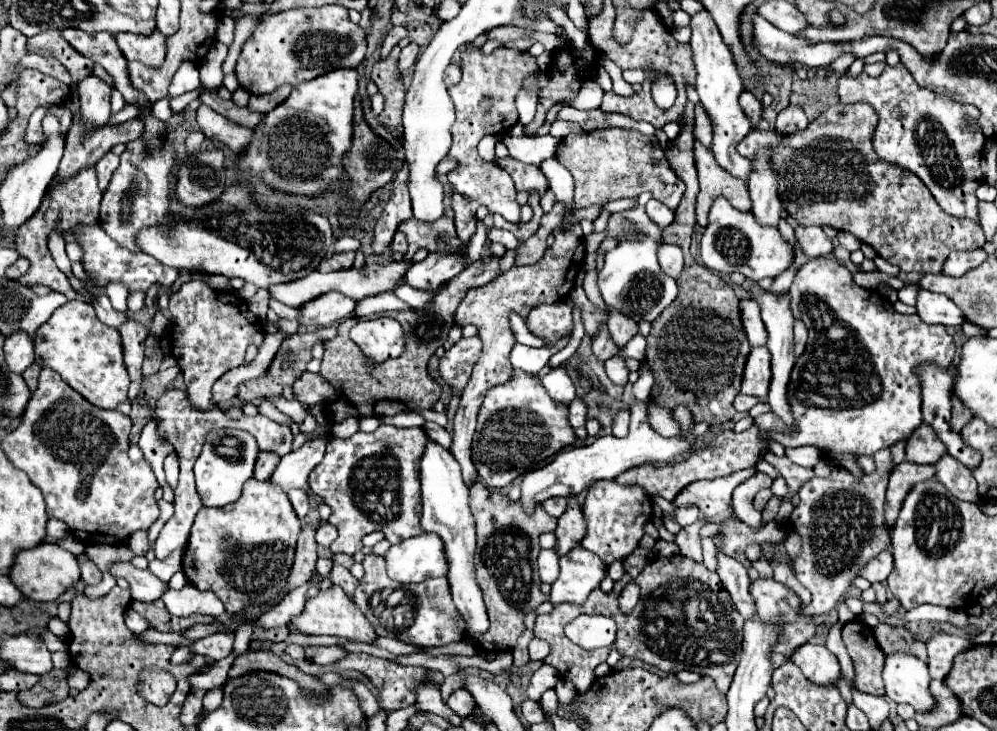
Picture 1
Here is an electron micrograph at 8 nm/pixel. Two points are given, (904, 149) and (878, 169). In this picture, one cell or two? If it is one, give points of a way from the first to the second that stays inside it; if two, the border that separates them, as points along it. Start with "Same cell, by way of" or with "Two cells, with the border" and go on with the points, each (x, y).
Two cells, with the border (877, 125), (873, 139), (877, 155), (885, 161), (897, 164), (907, 171), (912, 171), (923, 180), (923, 183), (925, 183), (933, 196)

